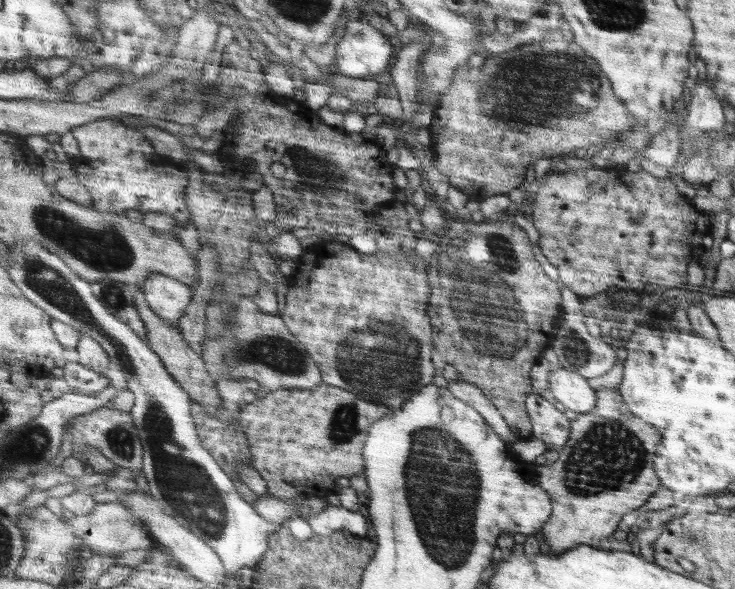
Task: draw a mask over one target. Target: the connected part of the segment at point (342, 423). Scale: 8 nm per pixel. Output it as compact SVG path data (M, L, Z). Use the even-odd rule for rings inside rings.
M322 384L314 391L299 389L268 391L267 396L258 398L241 409L239 424L244 430L244 436L248 438L251 467L267 482L267 493L288 500L298 494L304 494L308 484L316 488L316 484L324 476L336 481L340 476L350 478L363 474L365 461L362 448L368 436L368 429L376 420L391 413L391 408L384 404L370 404L342 388Z

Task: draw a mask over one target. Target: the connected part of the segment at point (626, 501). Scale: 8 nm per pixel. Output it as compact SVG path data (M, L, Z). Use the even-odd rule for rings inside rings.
M601 389L595 394L596 406L590 412L575 414L571 439L559 451L558 460L536 469L540 471L540 486L550 495L551 518L543 525L542 534L553 554L562 554L580 545L600 548L600 540L618 528L620 518L630 510L638 513L660 484L654 468L656 447L663 438L659 429L636 416L616 389Z

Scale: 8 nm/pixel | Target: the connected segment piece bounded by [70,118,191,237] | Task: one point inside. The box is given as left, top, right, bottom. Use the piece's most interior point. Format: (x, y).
(120, 166)

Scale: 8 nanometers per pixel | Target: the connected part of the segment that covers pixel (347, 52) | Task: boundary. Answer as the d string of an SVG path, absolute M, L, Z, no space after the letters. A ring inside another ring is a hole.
M355 22L346 24L344 36L335 50L336 59L331 70L352 78L386 73L394 58L394 46L380 30Z

